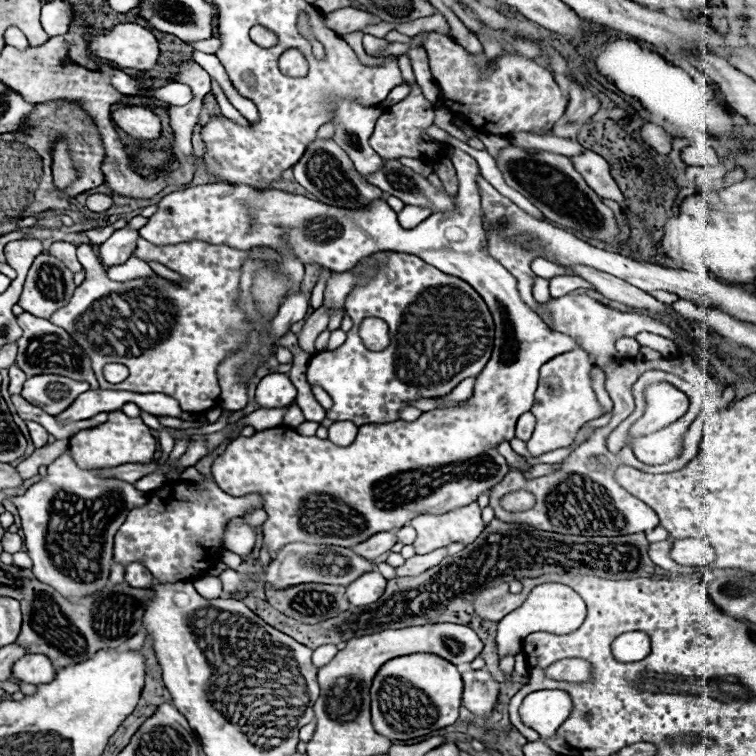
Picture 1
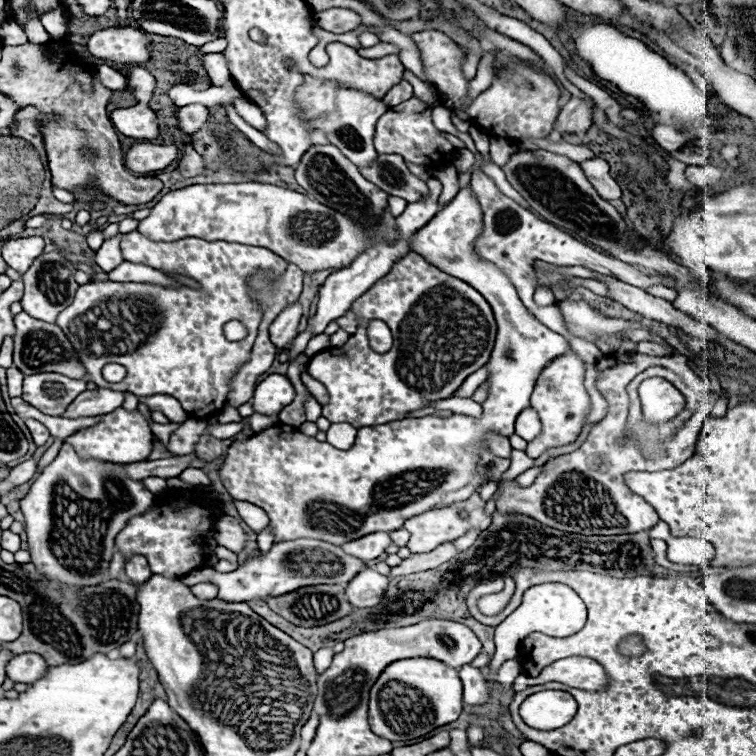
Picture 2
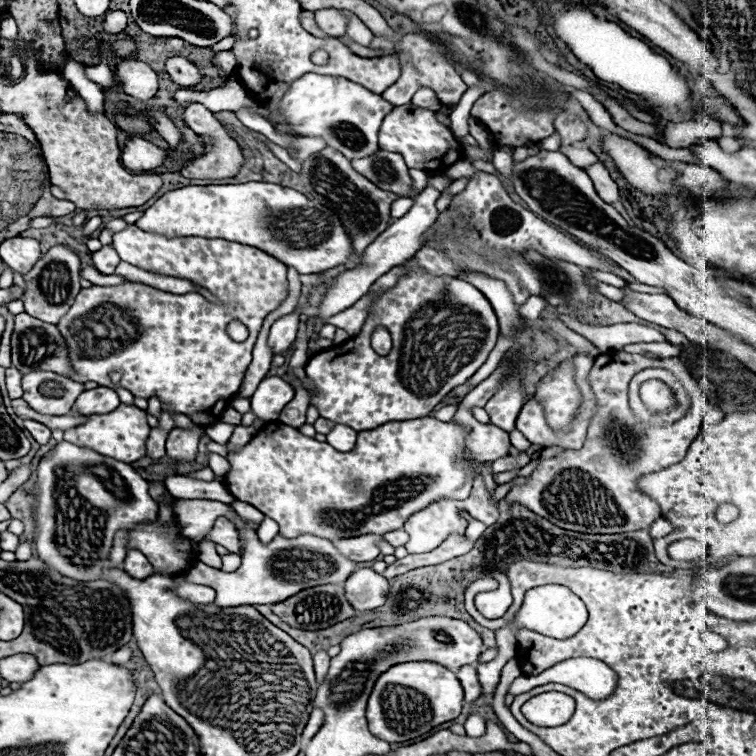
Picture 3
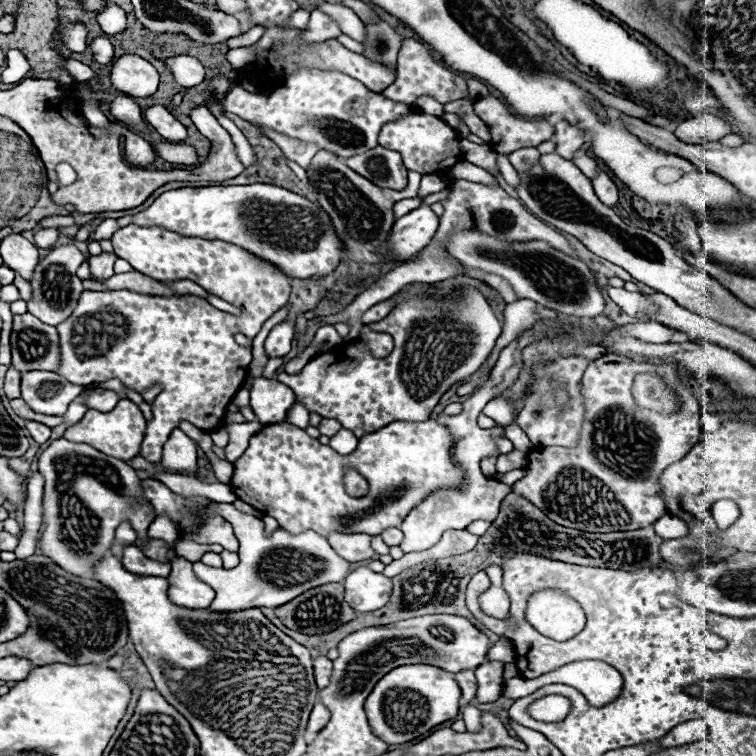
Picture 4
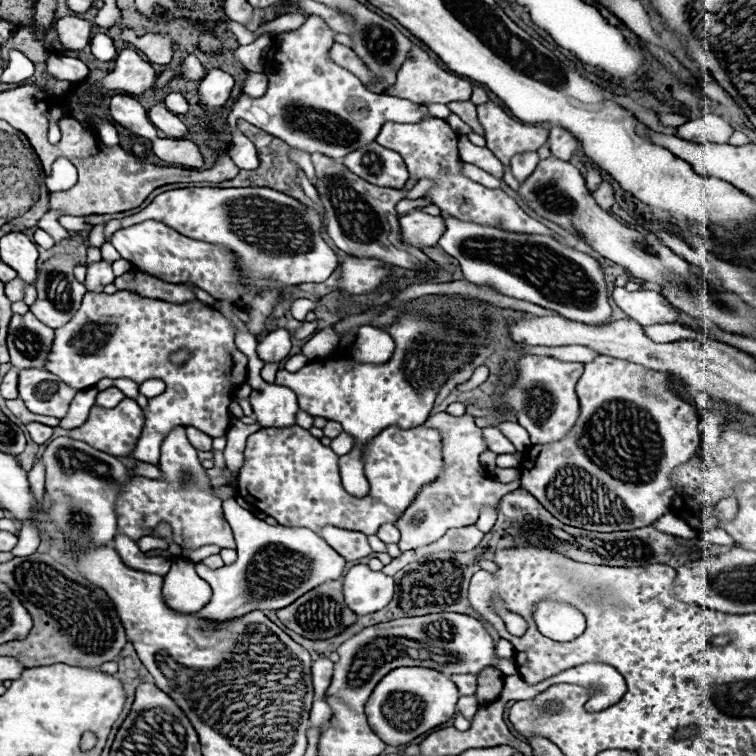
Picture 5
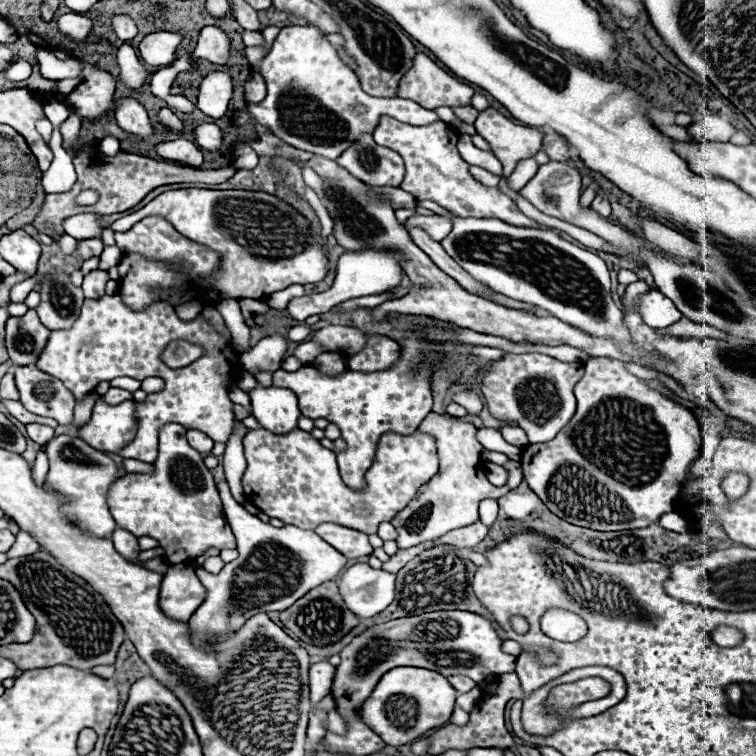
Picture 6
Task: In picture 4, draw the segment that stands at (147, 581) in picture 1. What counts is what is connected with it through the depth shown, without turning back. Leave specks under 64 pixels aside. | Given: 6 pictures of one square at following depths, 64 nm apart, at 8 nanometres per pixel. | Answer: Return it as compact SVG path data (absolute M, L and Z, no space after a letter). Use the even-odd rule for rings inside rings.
M128 544L124 546L124 554L122 554L122 564L126 570L134 572L134 574L142 574L142 576L168 576L170 566L166 562L154 562L148 556L144 556L144 552L134 546Z

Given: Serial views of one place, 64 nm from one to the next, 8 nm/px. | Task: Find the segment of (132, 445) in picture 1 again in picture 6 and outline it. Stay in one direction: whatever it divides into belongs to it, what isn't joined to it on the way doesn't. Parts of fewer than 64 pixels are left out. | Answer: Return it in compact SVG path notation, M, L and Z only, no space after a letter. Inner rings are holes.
M100 396L94 404L90 422L78 430L78 436L96 450L116 452L130 442L134 426L134 400L112 406Z

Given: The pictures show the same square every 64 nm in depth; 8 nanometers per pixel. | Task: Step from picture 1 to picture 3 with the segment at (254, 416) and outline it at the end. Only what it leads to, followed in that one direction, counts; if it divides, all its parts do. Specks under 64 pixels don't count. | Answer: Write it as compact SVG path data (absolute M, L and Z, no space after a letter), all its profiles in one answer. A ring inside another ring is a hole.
M216 422L216 424L210 424L206 428L206 434L216 442L216 444L226 444L230 434L232 434L232 424L224 424L224 422Z

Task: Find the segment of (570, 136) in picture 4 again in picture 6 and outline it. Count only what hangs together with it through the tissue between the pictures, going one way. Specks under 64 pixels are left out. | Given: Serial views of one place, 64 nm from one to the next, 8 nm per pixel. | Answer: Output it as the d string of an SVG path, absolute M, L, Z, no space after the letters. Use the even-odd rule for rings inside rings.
M546 134L544 140L542 140L542 150L548 154L550 160L564 162L568 158L570 146L566 146L564 138L560 138L558 134Z

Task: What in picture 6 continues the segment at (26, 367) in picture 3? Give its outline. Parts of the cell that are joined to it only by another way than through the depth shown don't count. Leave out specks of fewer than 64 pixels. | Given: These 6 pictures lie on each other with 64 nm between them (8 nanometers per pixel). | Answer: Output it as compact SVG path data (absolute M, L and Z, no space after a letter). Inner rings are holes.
M28 310L20 318L8 318L6 324L6 348L10 360L16 366L34 364L44 350L50 330L38 320L36 310Z

